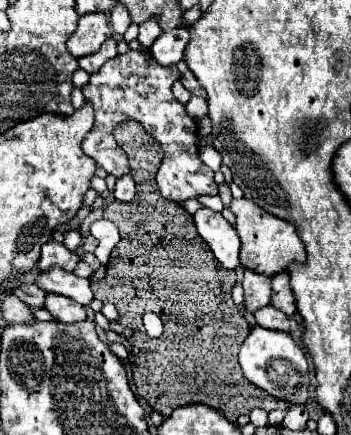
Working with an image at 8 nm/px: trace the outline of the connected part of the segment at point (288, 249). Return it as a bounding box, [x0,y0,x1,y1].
[229,197,305,275]

